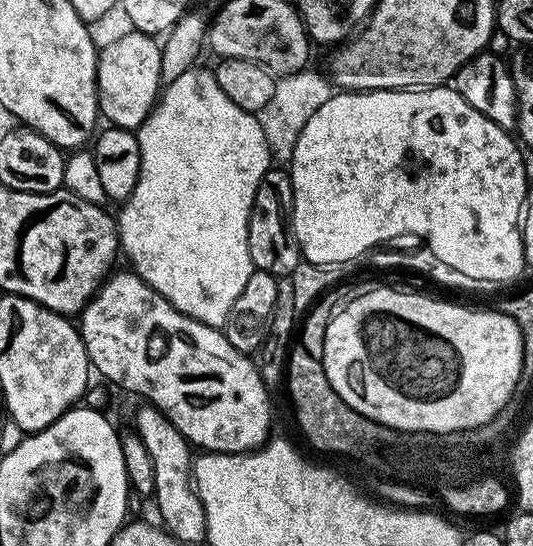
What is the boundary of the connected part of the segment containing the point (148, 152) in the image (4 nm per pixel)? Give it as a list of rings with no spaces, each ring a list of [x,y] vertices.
[[[191,68],[174,80],[169,86],[163,87],[162,93],[157,97],[156,105],[148,113],[148,119],[135,131],[136,139],[140,145],[140,171],[138,172],[138,184],[134,184],[134,192],[119,207],[118,229],[120,231],[120,249],[123,257],[132,261],[131,269],[154,292],[158,292],[178,312],[190,316],[207,326],[223,327],[225,320],[230,316],[230,308],[234,308],[234,300],[242,293],[246,280],[250,280],[253,272],[250,260],[250,248],[248,247],[248,221],[250,220],[250,208],[254,200],[254,192],[258,192],[258,184],[262,176],[270,169],[271,154],[267,148],[266,137],[263,136],[262,127],[257,115],[238,108],[226,97],[218,84],[215,73],[211,69],[198,70]]]

